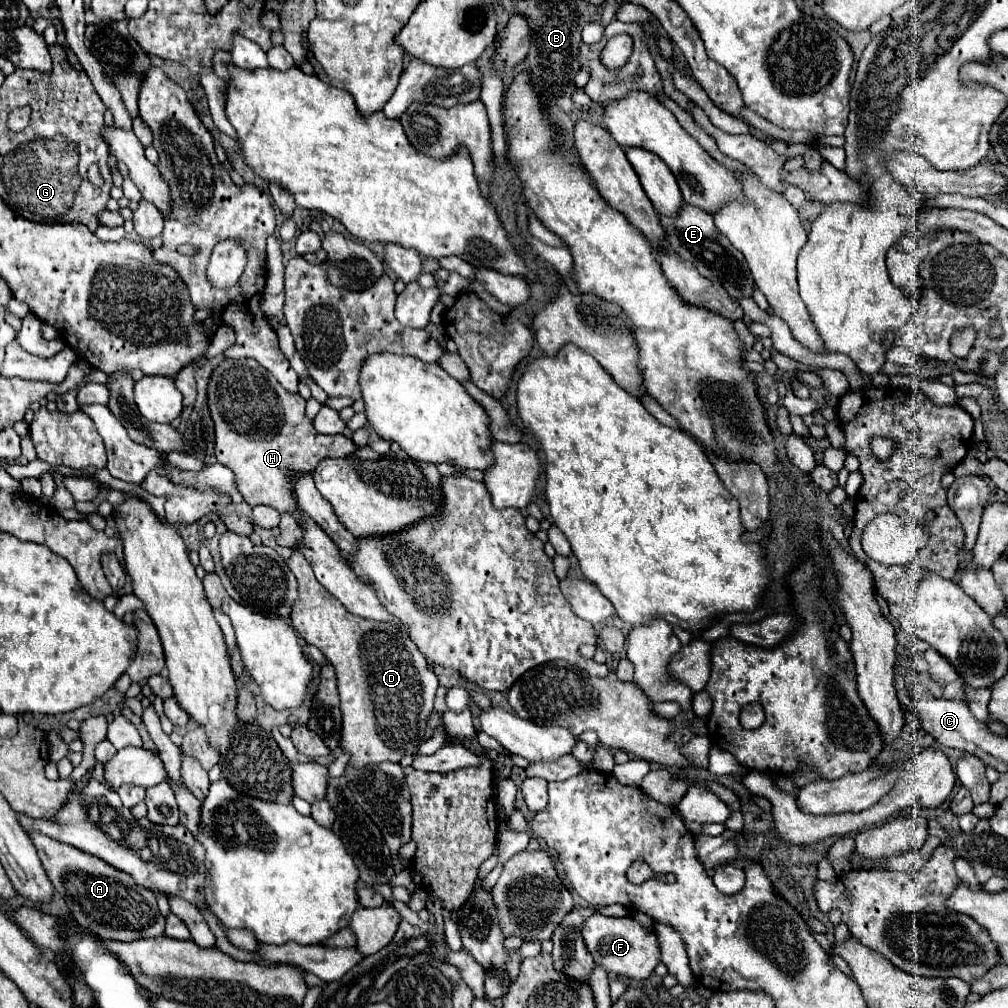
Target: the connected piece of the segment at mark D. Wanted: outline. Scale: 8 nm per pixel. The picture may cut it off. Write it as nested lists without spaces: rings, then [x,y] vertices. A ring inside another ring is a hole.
[[[292,553],[286,561],[290,571],[296,575],[298,581],[298,597],[292,605],[292,625],[300,633],[300,637],[308,643],[318,647],[332,667],[336,669],[338,677],[338,691],[340,691],[340,707],[342,707],[342,749],[352,753],[348,765],[352,767],[366,767],[380,761],[400,761],[406,753],[416,753],[418,743],[426,739],[426,723],[432,713],[434,693],[438,689],[438,677],[426,667],[424,655],[418,651],[414,641],[402,633],[396,625],[378,623],[372,619],[356,617],[346,611],[346,607],[332,595],[318,585],[310,563],[302,553]]]

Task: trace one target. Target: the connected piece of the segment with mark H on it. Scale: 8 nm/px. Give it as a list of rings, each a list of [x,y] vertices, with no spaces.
[[[226,359],[214,373],[208,385],[208,403],[216,425],[216,457],[222,465],[238,477],[238,491],[248,505],[270,505],[278,513],[292,513],[298,521],[298,505],[290,487],[290,477],[300,473],[314,473],[322,459],[340,459],[356,453],[356,445],[344,435],[322,435],[306,417],[306,401],[300,393],[290,393],[274,379],[274,375],[254,359]]]

